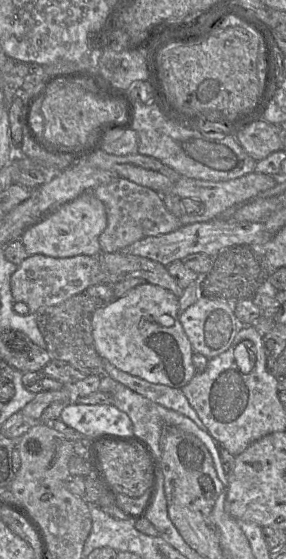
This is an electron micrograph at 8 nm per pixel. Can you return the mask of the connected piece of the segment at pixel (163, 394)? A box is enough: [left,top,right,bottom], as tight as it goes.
[103,360,207,433]

